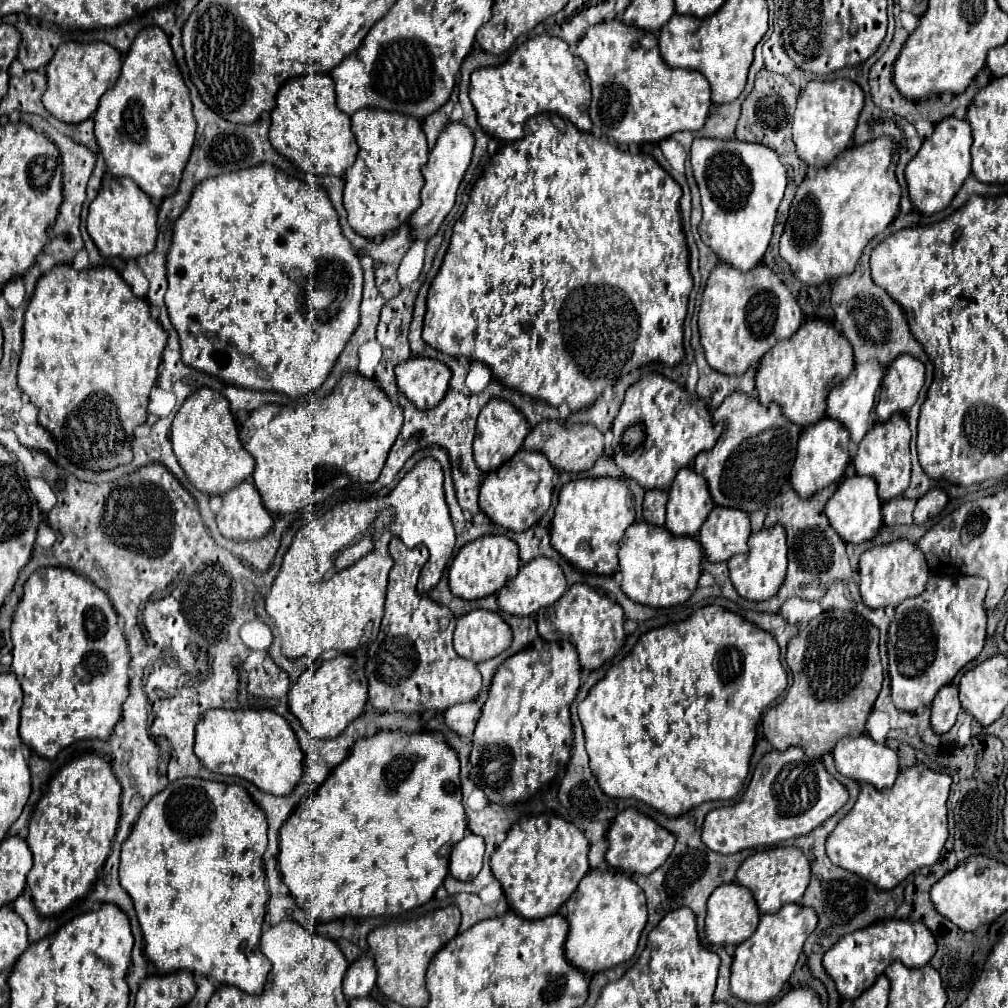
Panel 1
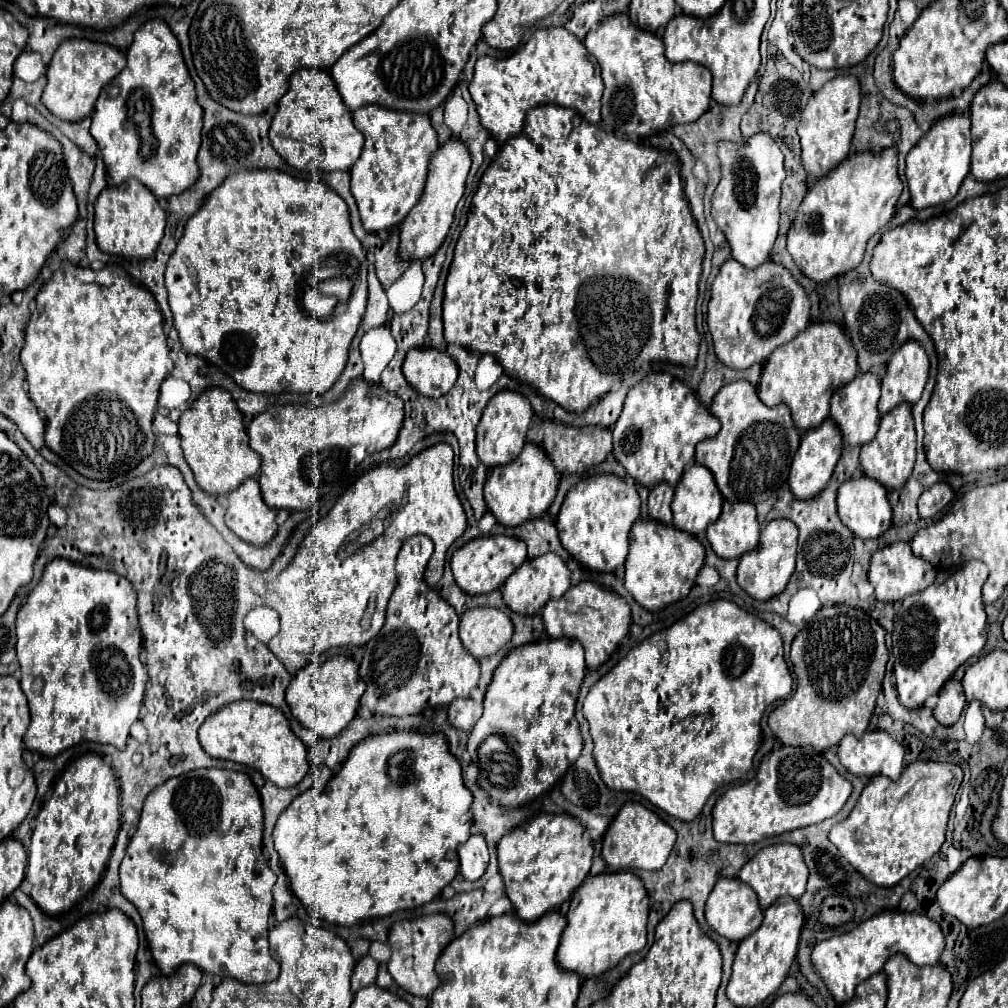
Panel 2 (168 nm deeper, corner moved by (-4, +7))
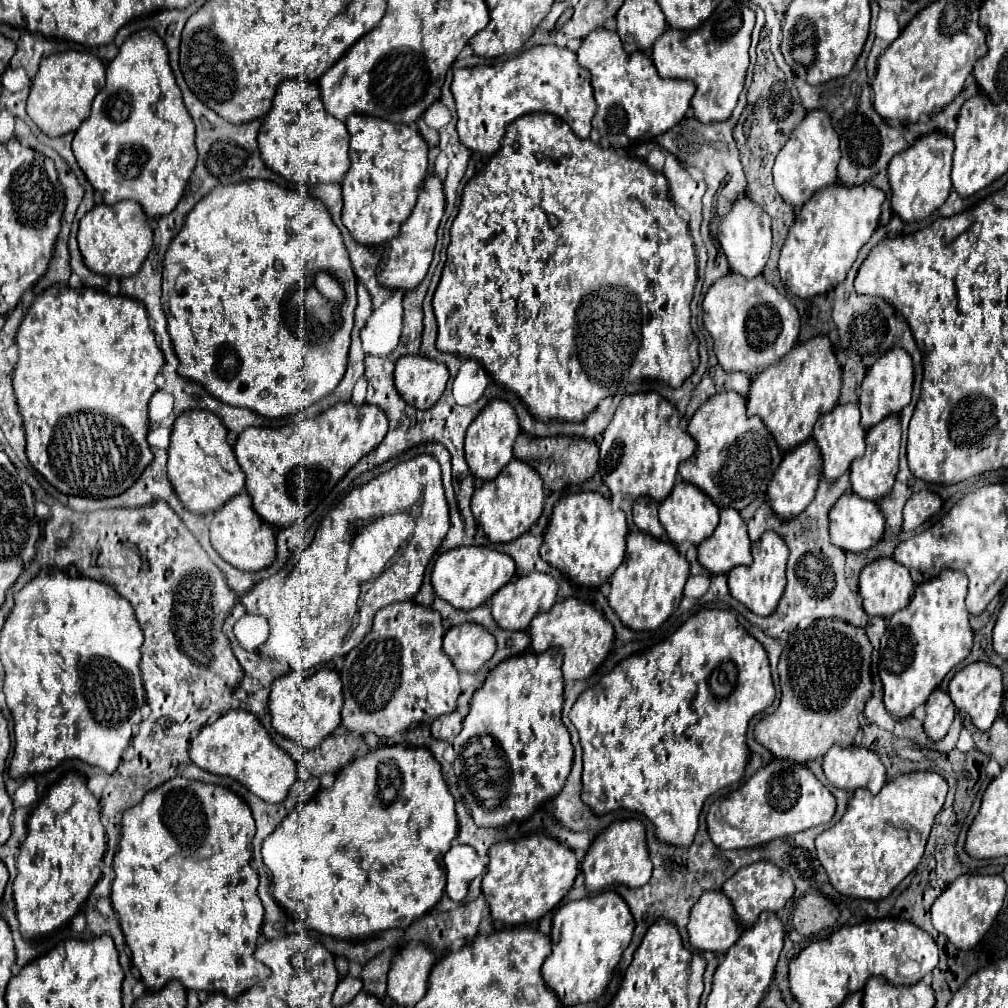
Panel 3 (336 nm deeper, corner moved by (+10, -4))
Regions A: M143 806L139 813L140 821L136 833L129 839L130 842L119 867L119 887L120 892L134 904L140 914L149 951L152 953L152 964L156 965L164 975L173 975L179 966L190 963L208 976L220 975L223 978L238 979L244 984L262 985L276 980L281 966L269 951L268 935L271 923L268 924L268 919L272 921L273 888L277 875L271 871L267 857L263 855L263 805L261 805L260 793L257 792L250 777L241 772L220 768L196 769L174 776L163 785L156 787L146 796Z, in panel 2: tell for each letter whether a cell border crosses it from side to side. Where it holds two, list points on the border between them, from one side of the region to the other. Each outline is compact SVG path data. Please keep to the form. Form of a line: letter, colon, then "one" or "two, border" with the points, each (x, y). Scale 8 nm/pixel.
A: one

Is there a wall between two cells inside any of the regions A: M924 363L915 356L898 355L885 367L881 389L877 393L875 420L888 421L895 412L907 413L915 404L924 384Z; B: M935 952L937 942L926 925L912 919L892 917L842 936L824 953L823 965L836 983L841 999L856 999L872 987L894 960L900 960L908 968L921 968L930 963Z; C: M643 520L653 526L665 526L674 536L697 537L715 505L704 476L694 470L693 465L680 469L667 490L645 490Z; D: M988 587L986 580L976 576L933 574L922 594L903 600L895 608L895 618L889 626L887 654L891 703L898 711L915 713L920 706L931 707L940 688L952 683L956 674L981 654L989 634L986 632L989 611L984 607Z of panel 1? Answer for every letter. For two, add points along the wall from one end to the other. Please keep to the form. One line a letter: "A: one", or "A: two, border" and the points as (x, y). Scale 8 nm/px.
A: one
B: one
C: two, border (667, 491), (664, 516), (665, 525)
D: one

